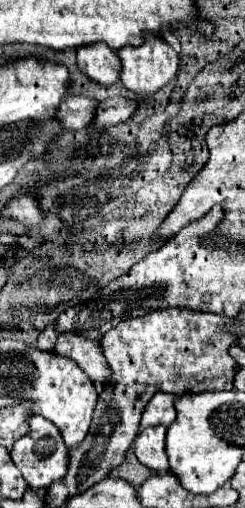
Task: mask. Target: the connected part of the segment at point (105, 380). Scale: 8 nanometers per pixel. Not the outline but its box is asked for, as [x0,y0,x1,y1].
[57,333,113,387]

